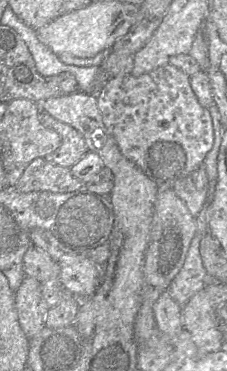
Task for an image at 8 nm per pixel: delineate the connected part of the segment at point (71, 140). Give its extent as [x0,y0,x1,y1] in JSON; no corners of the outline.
[39,110,89,168]

